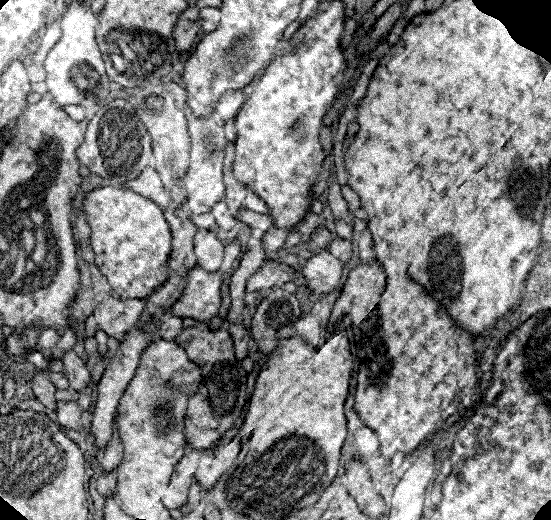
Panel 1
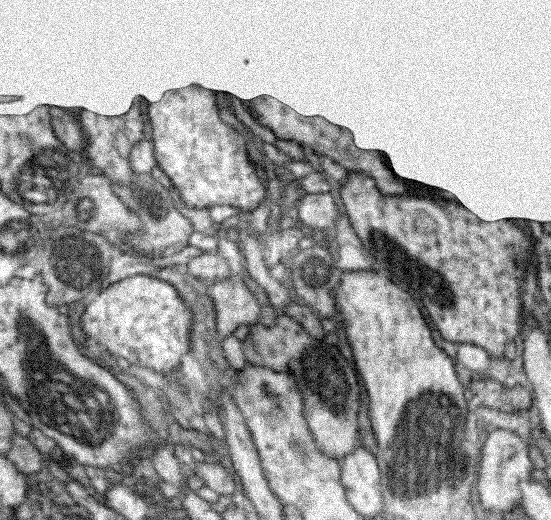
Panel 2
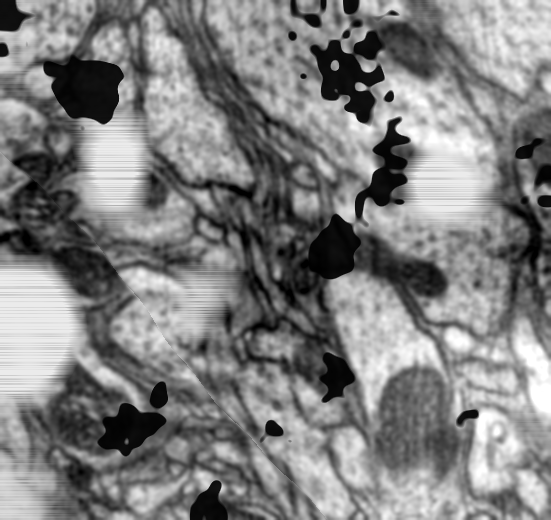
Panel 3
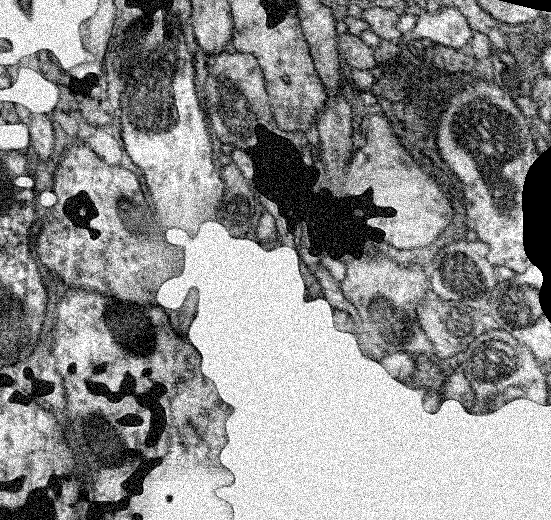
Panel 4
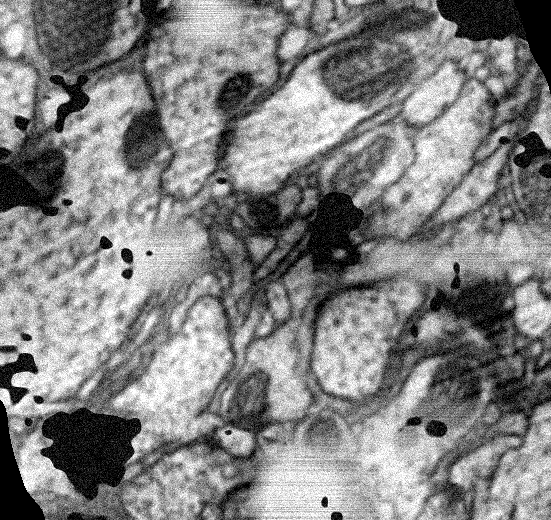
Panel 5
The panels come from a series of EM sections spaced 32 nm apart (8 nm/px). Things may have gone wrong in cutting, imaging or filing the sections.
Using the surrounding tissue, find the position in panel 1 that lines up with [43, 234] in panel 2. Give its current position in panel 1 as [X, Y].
[107, 96]

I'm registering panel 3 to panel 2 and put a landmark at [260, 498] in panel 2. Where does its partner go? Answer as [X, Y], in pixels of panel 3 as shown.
[264, 470]

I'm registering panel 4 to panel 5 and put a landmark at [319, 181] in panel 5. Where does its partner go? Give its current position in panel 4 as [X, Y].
[227, 141]

